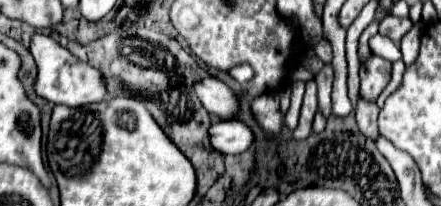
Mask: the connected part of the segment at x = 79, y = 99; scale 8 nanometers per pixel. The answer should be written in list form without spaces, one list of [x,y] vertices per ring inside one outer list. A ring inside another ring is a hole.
[[[34,34],[30,38],[30,52],[38,66],[38,78],[36,78],[36,94],[54,102],[54,104],[66,104],[72,108],[80,108],[92,102],[102,102],[106,98],[106,80],[102,80],[102,72],[98,72],[94,66],[78,60],[72,56],[64,46],[60,46],[52,36],[46,34]]]

